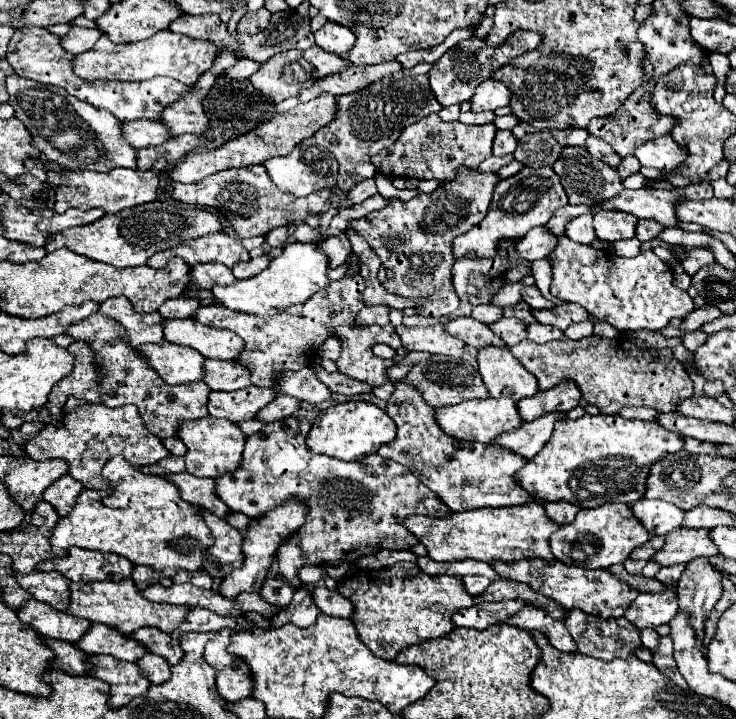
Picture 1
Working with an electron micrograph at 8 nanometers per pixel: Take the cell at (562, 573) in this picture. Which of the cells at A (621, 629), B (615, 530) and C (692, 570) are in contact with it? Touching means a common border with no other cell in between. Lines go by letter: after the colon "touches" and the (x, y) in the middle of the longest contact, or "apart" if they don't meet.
A: touches (594, 614)
B: touches (580, 566)
C: apart

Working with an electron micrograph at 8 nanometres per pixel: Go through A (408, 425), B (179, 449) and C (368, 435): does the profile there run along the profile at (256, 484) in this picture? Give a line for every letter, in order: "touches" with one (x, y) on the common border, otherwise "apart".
A: touches (418, 479)
B: apart
C: touches (329, 455)

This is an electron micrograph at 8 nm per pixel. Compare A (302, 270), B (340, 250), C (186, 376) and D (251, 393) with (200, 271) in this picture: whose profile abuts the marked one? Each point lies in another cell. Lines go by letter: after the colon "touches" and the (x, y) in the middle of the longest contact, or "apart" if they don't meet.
A: touches (223, 285)
B: apart
C: apart
D: apart

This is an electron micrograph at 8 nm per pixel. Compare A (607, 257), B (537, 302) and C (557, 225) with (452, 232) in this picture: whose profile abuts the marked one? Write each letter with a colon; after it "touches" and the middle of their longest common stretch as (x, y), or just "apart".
A: apart
B: apart
C: apart

